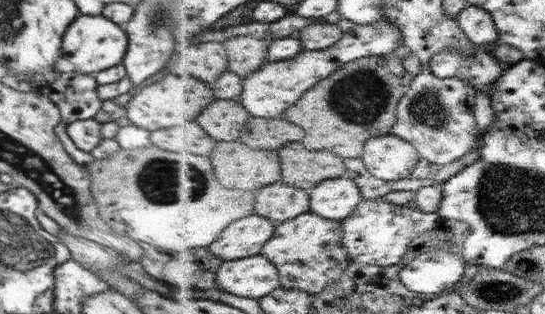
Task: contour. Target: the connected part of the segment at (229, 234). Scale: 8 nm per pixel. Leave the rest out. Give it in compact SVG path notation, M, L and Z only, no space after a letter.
M251 215L231 223L209 249L224 261L257 256L276 234L276 227L271 219Z

